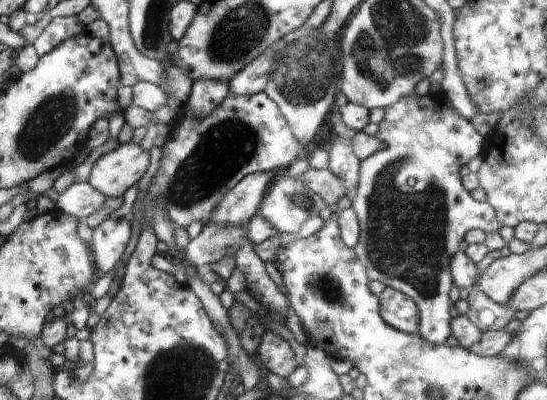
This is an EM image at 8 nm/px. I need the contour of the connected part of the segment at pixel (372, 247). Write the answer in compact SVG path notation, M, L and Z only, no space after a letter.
M415 90L409 92L408 95L402 96L395 104L384 108L384 118L378 124L379 130L376 132L377 140L380 142L380 147L377 152L374 152L369 158L363 159L360 162L360 179L358 182L358 189L356 197L352 200L351 210L353 214L357 215L360 235L358 243L355 248L357 260L365 267L367 276L370 280L379 280L387 287L394 288L403 294L406 294L413 302L417 304L420 312L420 323L418 335L429 342L436 345L445 345L449 336L452 335L450 322L451 322L451 307L449 301L449 290L453 286L452 274L450 273L450 262L455 253L459 251L459 244L464 239L466 232L471 229L479 229L487 233L499 233L502 224L498 221L496 212L493 207L486 201L479 202L472 197L462 183L462 175L466 170L468 162L476 156L482 155L483 150L483 136L473 127L470 120L461 116L455 110L455 107L450 102L438 104L431 100L431 95L417 95Z

